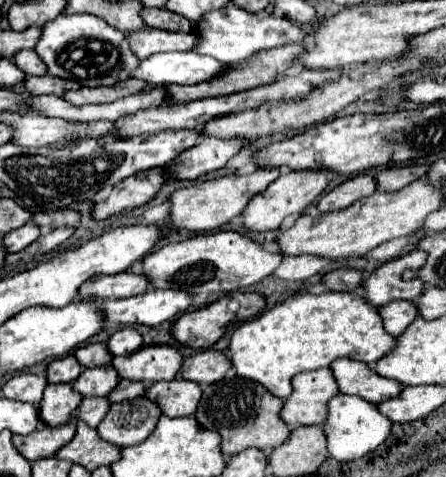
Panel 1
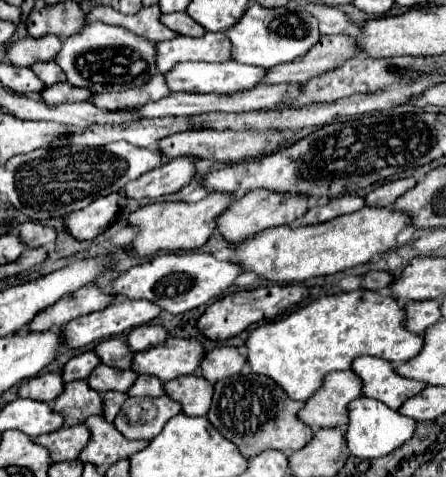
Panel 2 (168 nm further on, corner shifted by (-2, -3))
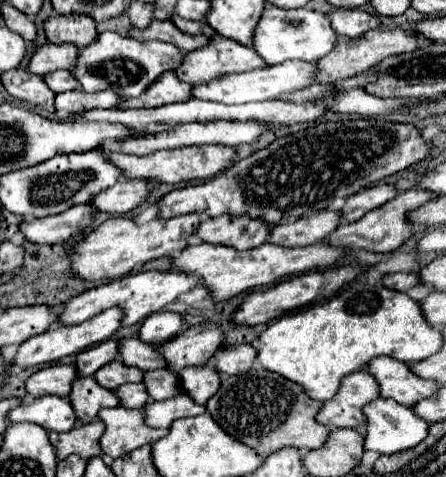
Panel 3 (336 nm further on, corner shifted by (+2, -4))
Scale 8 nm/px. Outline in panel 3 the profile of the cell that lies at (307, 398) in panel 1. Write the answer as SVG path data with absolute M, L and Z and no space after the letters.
M365 371L349 373L345 375L345 379L341 379L335 397L321 405L321 411L317 413L317 423L329 427L331 431L341 427L363 429L365 417L361 413L361 407L373 397L379 397L375 379Z

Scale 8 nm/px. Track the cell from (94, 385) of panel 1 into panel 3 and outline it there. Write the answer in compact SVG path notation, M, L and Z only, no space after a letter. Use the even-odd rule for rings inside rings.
M111 361L107 363L105 367L101 367L97 373L95 373L95 379L101 387L109 389L109 391L115 391L117 387L125 385L125 383L139 383L143 377L143 371L141 369L133 369L133 367L125 367L123 363L119 361ZM103 383L119 383L119 385L103 385Z

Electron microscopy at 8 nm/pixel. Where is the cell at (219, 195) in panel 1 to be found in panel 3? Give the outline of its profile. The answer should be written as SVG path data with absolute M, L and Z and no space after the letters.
M197 213L179 215L171 219L157 217L143 225L137 225L133 219L127 219L127 217L107 219L73 249L73 255L77 257L71 259L71 267L77 277L89 279L89 281L125 277L135 265L143 265L151 259L167 257L173 251L183 251L189 245L187 239L197 231L199 223L201 223L201 215Z

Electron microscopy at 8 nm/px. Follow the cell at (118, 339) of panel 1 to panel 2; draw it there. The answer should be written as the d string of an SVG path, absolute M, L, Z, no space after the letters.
M145 324L139 328L133 328L131 334L127 336L127 344L131 350L139 352L139 350L147 350L151 346L157 346L161 342L165 342L169 336L169 332L163 326L157 324Z

